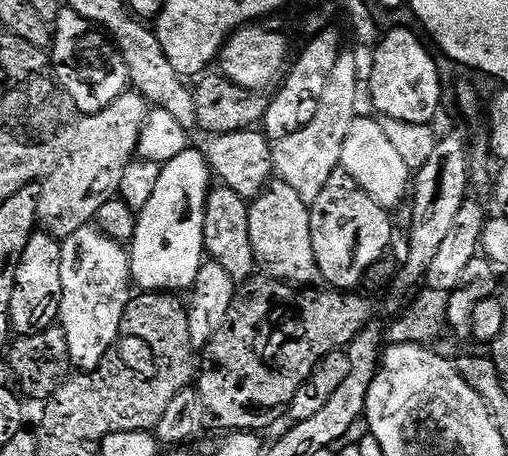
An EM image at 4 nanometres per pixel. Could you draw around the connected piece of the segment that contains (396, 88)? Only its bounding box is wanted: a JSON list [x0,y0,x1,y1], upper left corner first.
[368,28,440,124]

